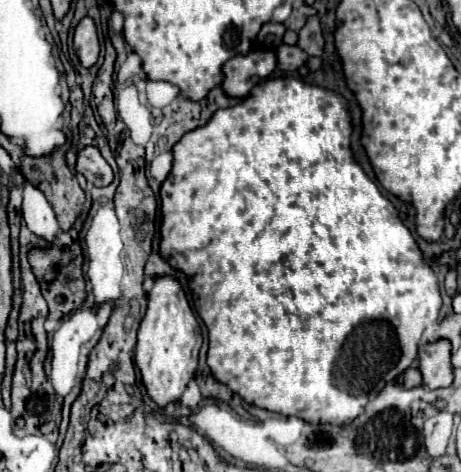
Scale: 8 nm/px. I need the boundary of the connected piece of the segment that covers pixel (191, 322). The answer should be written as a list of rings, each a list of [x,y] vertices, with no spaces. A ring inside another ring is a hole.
[[[158,277],[148,295],[148,311],[138,329],[136,367],[150,399],[158,407],[180,401],[188,381],[194,377],[198,365],[198,351],[202,345],[200,325],[188,305],[182,285],[174,277]]]

